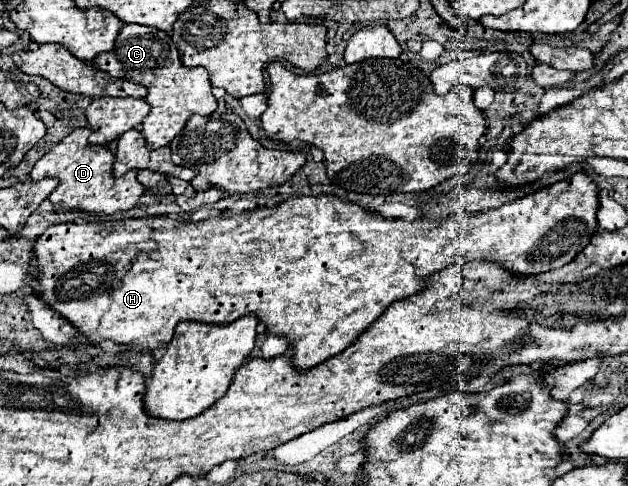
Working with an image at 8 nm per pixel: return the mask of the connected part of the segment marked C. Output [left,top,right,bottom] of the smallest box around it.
[93,25,217,149]

